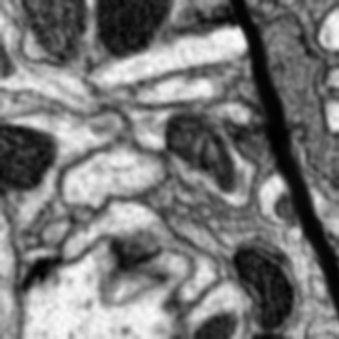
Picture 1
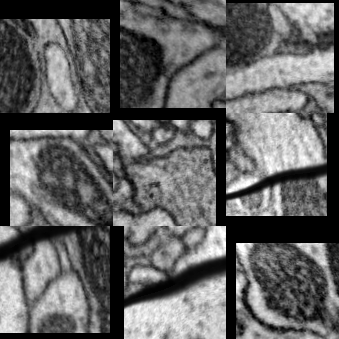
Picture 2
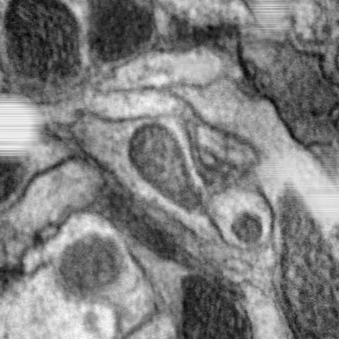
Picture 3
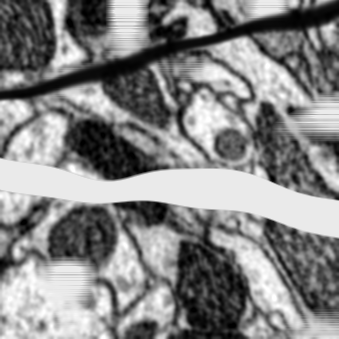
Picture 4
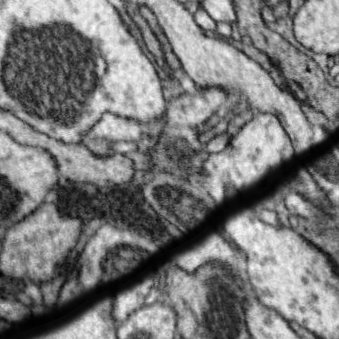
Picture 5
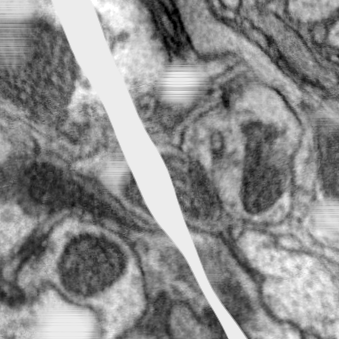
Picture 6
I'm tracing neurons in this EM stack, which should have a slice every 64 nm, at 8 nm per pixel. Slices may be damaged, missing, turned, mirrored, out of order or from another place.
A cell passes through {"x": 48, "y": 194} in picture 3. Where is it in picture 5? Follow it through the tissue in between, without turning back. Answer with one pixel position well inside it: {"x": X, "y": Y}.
{"x": 36, "y": 249}

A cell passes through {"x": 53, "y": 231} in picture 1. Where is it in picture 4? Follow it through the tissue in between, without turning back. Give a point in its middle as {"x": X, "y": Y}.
{"x": 2, "y": 238}

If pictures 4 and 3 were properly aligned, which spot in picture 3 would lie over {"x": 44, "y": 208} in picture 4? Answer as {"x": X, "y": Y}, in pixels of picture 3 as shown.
{"x": 59, "y": 226}

